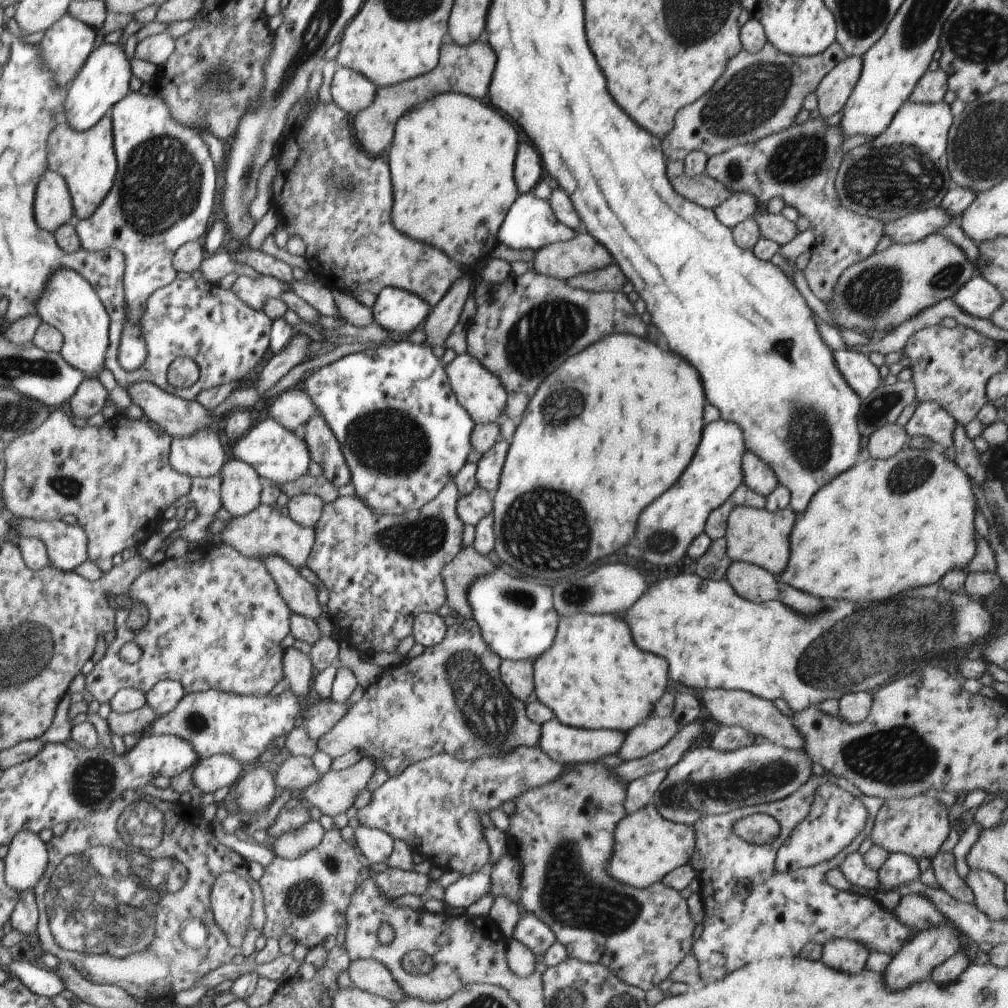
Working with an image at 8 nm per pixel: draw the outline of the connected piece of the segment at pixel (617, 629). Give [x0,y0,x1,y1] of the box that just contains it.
[533,613,668,733]

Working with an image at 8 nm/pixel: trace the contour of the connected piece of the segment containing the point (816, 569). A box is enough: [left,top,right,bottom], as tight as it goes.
[778,443,977,602]

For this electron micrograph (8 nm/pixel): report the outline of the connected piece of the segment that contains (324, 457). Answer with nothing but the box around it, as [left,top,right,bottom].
[300,414,351,489]

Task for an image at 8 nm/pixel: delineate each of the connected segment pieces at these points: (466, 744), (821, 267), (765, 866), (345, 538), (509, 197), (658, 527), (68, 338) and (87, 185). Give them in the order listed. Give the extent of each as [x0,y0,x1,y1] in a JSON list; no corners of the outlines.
[[317,619,541,777],[705,116,884,304],[689,772,914,985],[307,482,465,656],[385,93,519,266],[634,419,748,566],[37,269,110,380],[47,114,118,220]]

